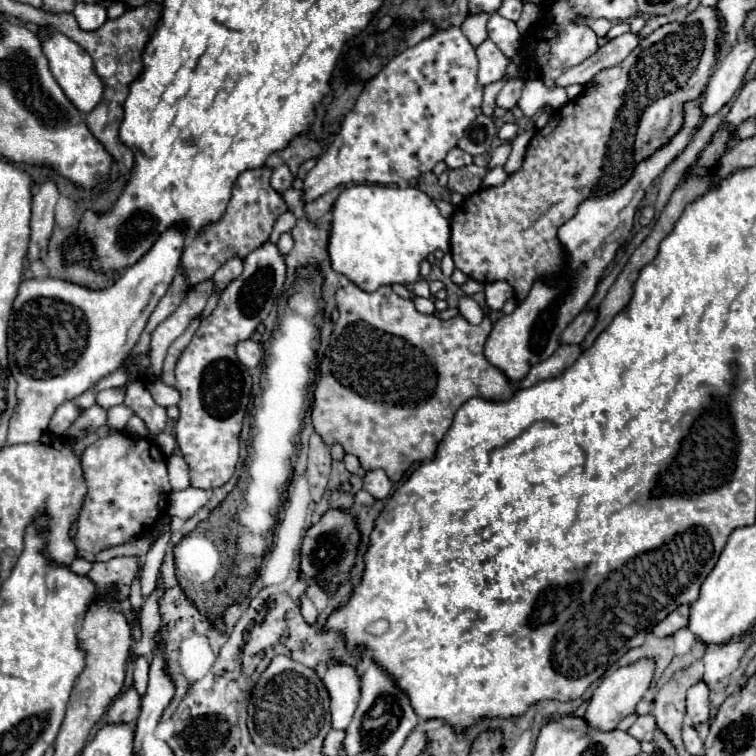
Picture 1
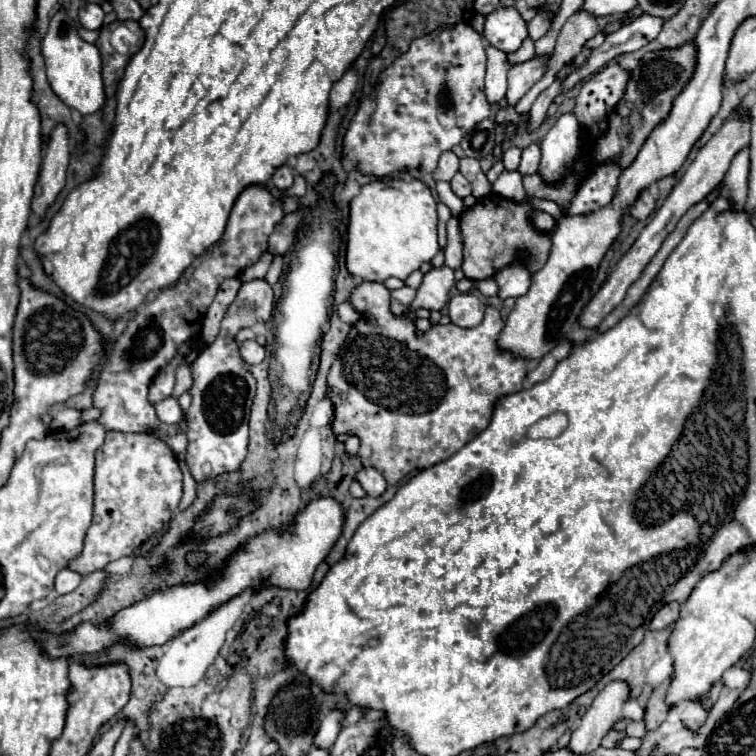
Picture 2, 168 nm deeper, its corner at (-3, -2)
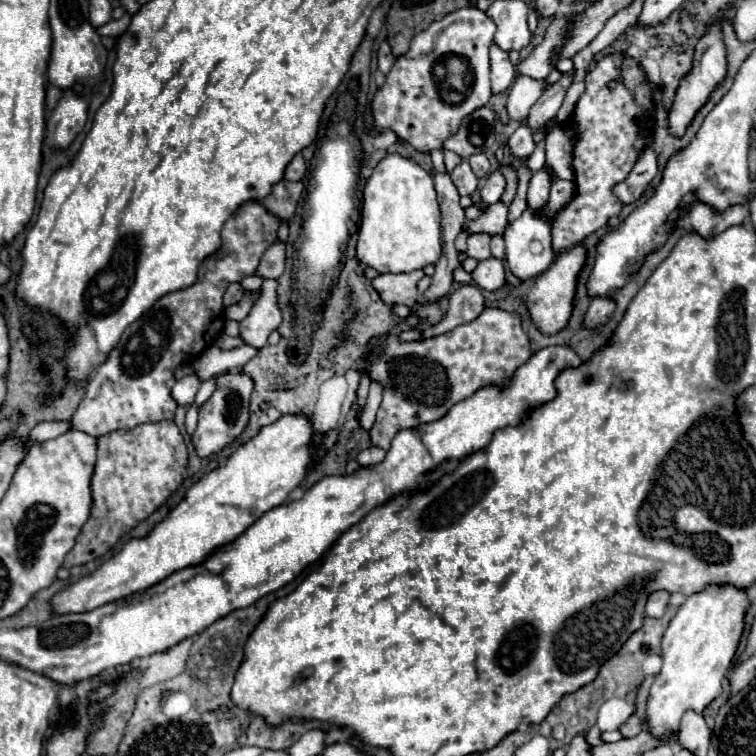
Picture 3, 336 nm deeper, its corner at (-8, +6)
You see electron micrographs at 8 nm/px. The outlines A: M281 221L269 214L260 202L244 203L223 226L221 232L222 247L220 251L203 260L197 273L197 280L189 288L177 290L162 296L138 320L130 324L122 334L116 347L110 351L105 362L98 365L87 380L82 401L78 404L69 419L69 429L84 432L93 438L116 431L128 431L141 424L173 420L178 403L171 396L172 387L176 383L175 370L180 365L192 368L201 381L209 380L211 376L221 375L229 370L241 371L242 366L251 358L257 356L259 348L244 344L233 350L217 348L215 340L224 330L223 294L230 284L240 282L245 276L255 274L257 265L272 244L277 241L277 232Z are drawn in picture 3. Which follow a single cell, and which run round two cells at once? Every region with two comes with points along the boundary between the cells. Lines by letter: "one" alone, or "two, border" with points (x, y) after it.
A: two, border (214, 345), (210, 345), (190, 366)

